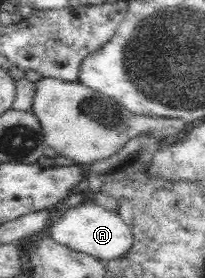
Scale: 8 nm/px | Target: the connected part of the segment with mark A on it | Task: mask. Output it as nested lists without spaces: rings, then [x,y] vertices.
[[[85,200],[67,209],[56,221],[49,224],[50,236],[57,243],[80,253],[87,253],[104,262],[125,257],[133,245],[134,237],[129,224],[125,223],[117,212],[104,209],[93,201]]]

